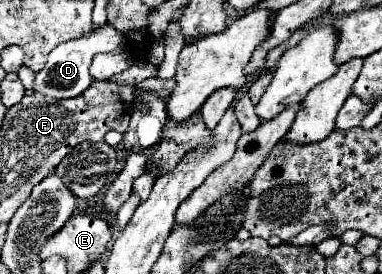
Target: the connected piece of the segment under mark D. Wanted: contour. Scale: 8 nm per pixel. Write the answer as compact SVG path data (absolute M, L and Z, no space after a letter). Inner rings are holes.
M105 23L103 27L91 31L87 37L71 39L71 41L65 41L61 45L57 45L49 53L47 67L37 73L35 89L33 91L39 91L41 95L47 95L47 97L53 97L53 99L69 99L69 97L81 95L91 85L91 75L89 75L91 59L97 53L109 53L109 51L113 51L113 49L117 49L121 45L123 45L123 33L117 31L109 23Z

